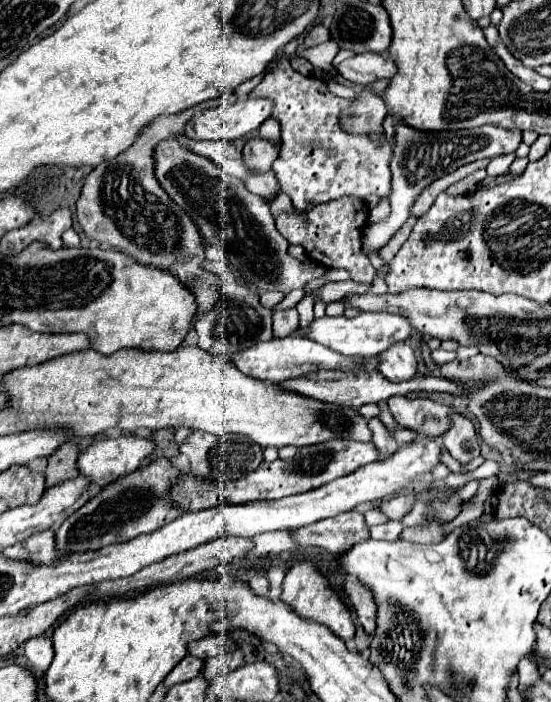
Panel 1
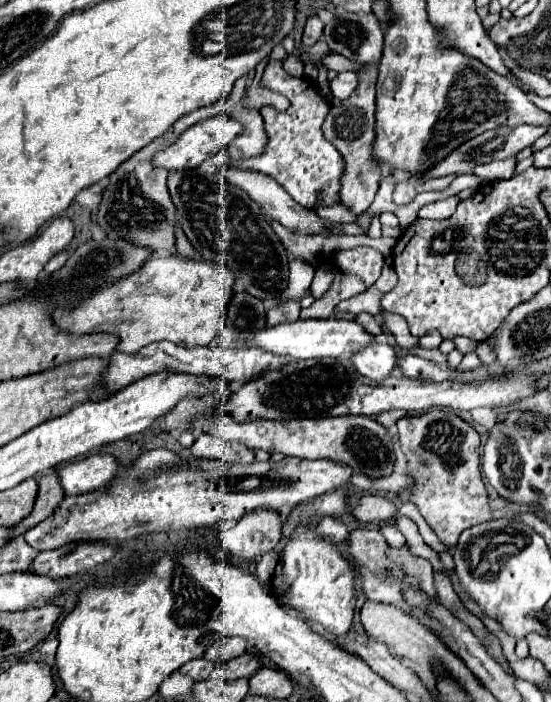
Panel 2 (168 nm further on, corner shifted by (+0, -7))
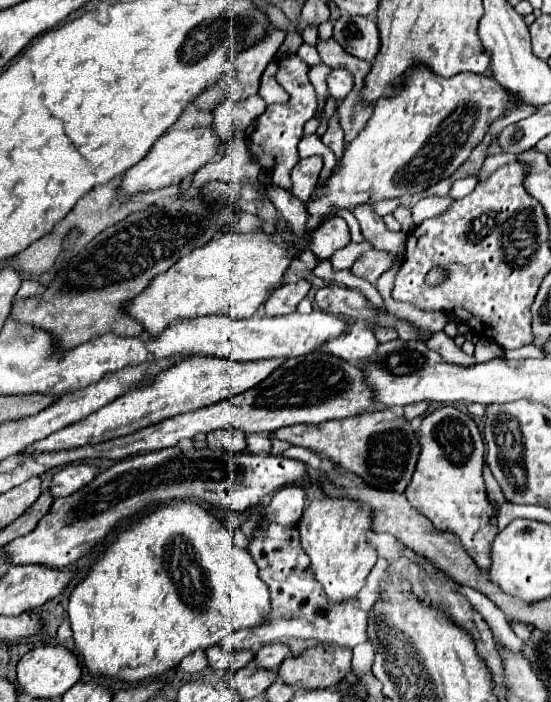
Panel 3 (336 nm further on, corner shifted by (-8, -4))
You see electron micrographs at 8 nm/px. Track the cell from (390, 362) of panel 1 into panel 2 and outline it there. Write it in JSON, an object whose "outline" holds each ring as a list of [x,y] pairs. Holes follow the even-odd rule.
{"outline":[[[375,342],[369,344],[369,348],[363,348],[363,352],[357,352],[357,356],[351,356],[351,364],[357,368],[367,378],[387,378],[391,376],[395,364],[397,364],[397,354],[393,346],[385,342]]]}

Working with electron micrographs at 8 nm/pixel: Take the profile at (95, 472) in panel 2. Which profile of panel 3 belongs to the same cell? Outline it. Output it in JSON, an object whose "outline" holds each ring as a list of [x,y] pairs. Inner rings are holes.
{"outline":[[[87,463],[65,465],[53,475],[53,479],[49,481],[49,489],[53,497],[67,497],[89,485],[97,475],[99,475],[99,467],[95,465],[87,465]]]}

